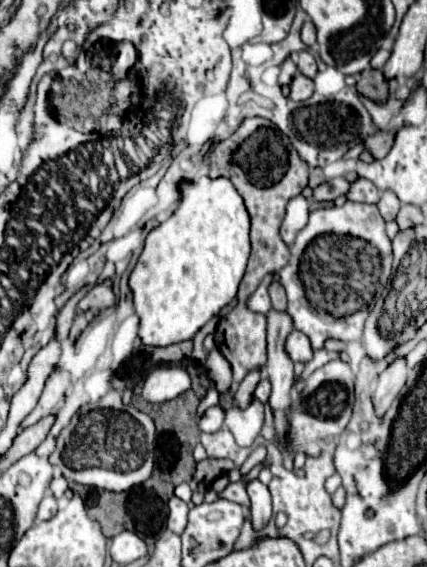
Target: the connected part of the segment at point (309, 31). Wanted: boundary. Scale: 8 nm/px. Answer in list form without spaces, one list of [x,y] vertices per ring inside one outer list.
[[[310,20],[304,22],[304,28],[302,28],[302,42],[304,42],[308,48],[312,48],[312,46],[316,44],[316,28],[314,28],[314,24],[312,24]]]

